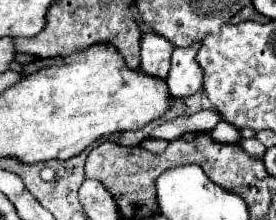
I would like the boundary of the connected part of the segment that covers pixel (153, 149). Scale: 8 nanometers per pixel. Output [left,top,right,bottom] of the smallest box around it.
[140,137,168,153]

